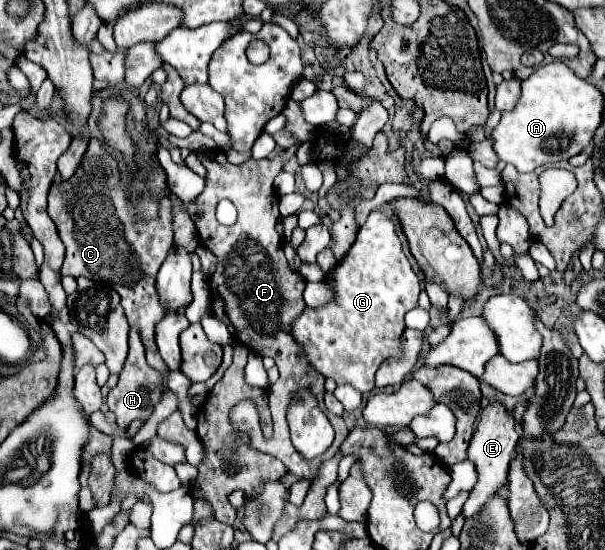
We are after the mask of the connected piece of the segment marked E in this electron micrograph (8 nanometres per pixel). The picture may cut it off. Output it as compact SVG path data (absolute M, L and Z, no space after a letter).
M490 403L482 411L480 423L478 423L478 427L472 435L470 447L468 447L466 459L474 461L474 467L478 467L478 481L462 507L464 517L478 515L484 509L484 505L502 491L502 487L506 485L506 479L508 479L508 467L510 467L510 461L514 459L514 447L516 447L518 439L520 439L520 431L516 427L516 421L504 411L504 407L500 403Z

